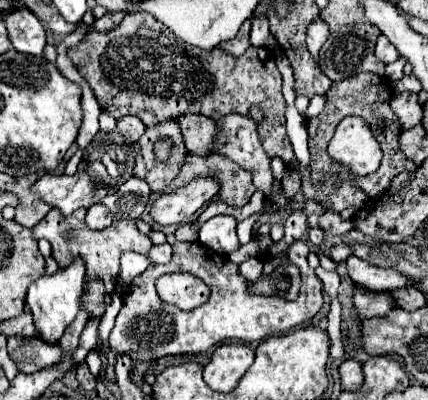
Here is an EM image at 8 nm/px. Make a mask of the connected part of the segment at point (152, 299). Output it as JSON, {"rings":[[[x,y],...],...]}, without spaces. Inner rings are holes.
{"rings":[[[166,236],[166,242],[172,246],[174,254],[172,260],[166,266],[150,266],[146,272],[142,272],[138,278],[130,282],[130,292],[116,316],[116,324],[110,332],[110,340],[106,346],[106,368],[104,378],[106,382],[116,382],[114,366],[118,354],[128,354],[132,358],[132,370],[142,360],[156,360],[170,354],[198,354],[204,352],[216,344],[224,342],[258,342],[268,336],[286,334],[294,326],[300,326],[316,316],[316,312],[322,308],[322,282],[314,274],[314,270],[308,266],[308,246],[304,240],[296,240],[285,253],[281,254],[281,261],[288,259],[292,264],[300,268],[302,286],[298,292],[298,298],[294,302],[284,300],[282,296],[263,296],[250,294],[250,282],[238,272],[238,264],[234,264],[228,256],[214,254],[206,246],[194,242],[178,242],[174,236]],[[160,272],[190,272],[194,276],[200,276],[210,288],[212,294],[206,304],[200,304],[194,310],[180,310],[172,304],[164,304],[154,288],[156,278]]]}

